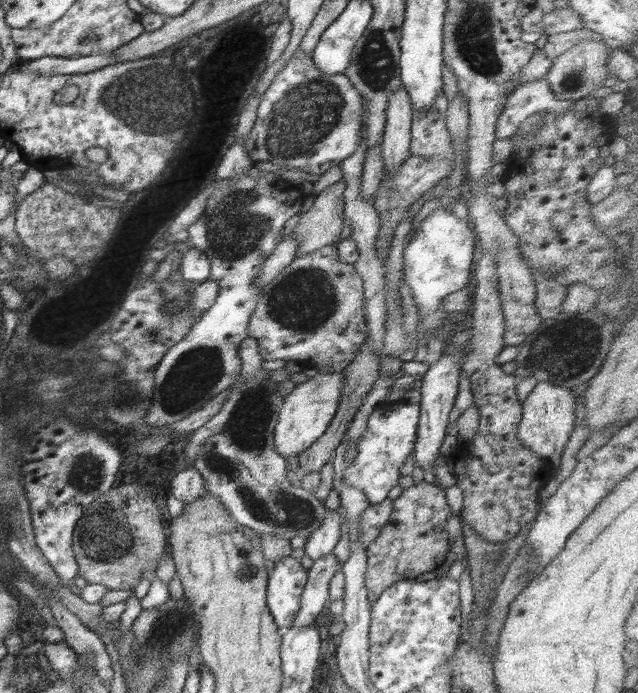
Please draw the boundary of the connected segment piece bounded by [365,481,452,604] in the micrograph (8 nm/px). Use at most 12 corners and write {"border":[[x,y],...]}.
{"border":[[425,481],[394,500],[366,547],[370,604],[441,567],[452,510]]}

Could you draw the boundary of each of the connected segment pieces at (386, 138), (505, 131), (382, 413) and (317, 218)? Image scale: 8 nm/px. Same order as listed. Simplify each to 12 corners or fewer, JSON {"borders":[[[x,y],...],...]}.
{"borders":[[[404,86],[389,96],[381,140],[384,178],[411,155],[413,109]],[[545,76],[518,85],[496,120],[512,138],[540,111],[568,112],[576,100],[554,96]],[[419,404],[369,412],[343,484],[388,499],[413,452]],[[341,180],[315,196],[292,232],[296,258],[340,240]]]}

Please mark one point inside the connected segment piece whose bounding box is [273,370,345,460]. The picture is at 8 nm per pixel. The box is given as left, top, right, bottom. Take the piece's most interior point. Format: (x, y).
(306, 412)

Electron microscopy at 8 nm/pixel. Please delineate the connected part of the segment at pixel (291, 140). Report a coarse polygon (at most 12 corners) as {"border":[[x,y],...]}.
{"border":[[300,48],[261,95],[249,159],[323,175],[363,96]]}

